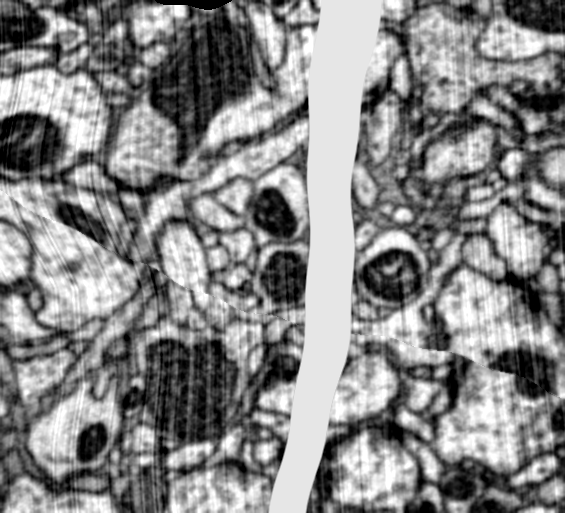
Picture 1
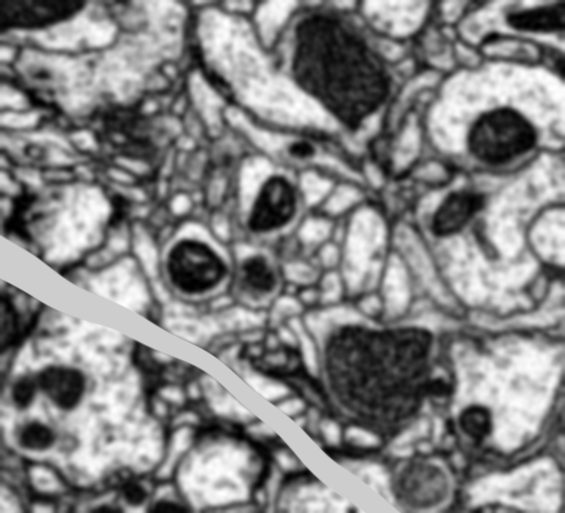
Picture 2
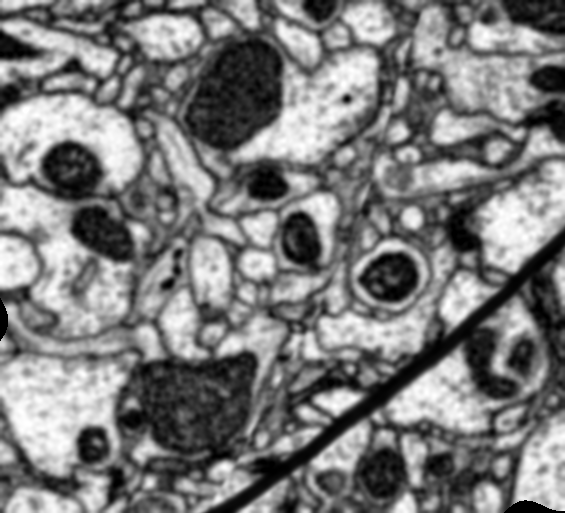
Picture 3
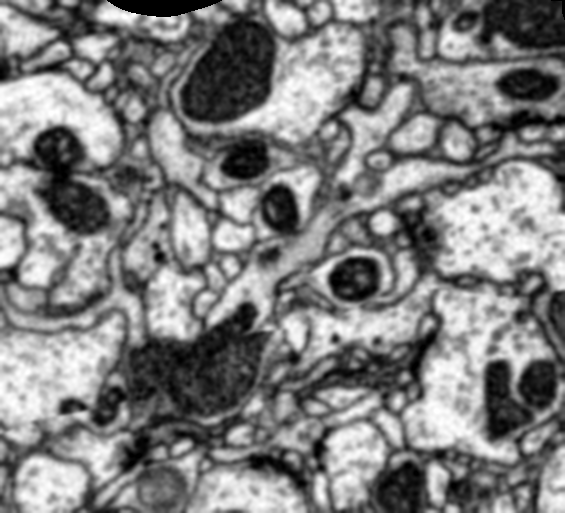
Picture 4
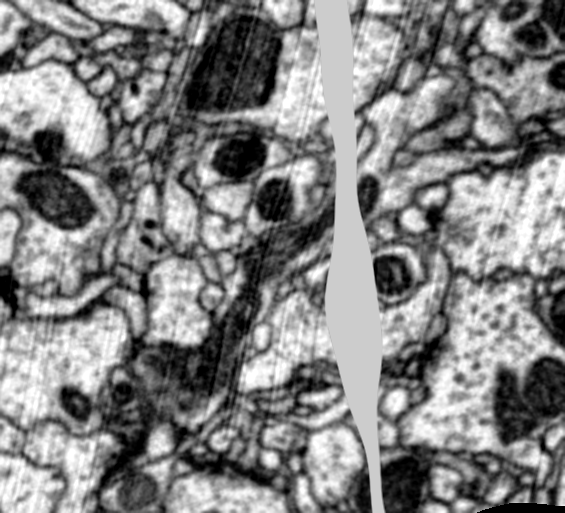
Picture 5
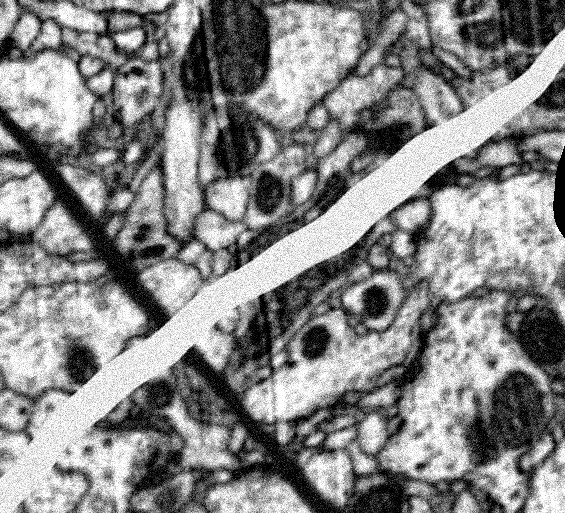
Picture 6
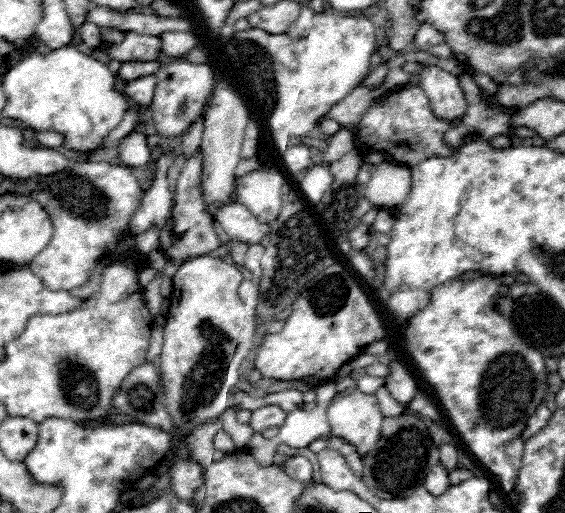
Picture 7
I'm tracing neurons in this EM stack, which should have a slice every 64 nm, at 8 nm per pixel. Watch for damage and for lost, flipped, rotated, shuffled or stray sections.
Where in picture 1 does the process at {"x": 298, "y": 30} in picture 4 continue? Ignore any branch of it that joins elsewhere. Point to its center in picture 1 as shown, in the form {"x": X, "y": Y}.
{"x": 271, "y": 34}

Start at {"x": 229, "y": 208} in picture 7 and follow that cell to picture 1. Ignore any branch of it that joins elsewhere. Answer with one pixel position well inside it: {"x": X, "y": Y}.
{"x": 240, "y": 244}

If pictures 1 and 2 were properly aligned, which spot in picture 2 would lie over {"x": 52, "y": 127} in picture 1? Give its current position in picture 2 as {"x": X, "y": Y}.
{"x": 476, "y": 123}

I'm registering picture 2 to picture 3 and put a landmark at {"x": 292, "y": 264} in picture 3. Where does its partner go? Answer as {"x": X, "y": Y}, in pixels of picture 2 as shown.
{"x": 285, "y": 223}

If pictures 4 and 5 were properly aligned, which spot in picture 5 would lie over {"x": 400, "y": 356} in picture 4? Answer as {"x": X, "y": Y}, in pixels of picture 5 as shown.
{"x": 408, "y": 358}

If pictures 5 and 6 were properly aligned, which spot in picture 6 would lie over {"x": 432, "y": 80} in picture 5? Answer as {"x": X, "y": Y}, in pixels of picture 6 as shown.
{"x": 390, "y": 72}

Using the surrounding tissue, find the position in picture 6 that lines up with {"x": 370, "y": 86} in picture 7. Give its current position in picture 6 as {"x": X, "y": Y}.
{"x": 360, "y": 76}

